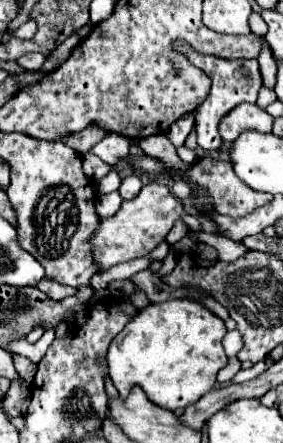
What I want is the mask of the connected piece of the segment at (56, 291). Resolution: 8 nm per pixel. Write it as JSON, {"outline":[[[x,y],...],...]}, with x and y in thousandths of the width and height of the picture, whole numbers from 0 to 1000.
{"outline":[[[152,630],[145,639],[138,639],[138,652],[145,657],[159,657],[180,675],[230,675],[230,670],[244,670],[265,666],[279,652],[272,648],[237,648],[237,643],[194,643],[194,634],[180,634],[180,630]]]}

